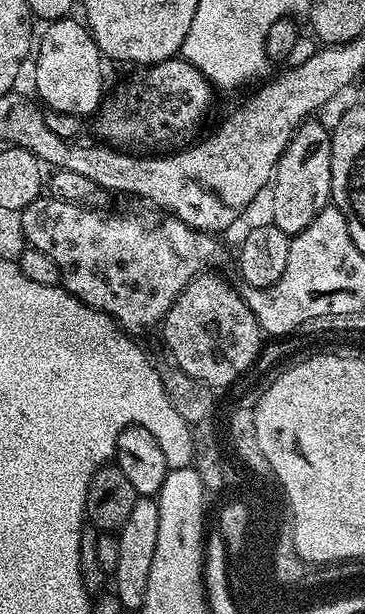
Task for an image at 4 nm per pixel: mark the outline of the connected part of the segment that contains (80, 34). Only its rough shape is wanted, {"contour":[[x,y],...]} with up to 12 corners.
{"contour":[[76,16],[34,50],[37,94],[57,114],[95,115],[105,63]]}

